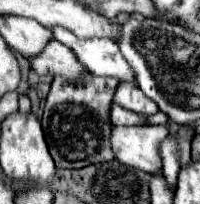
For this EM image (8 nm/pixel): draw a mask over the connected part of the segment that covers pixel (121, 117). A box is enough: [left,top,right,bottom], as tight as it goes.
[112,106,148,126]

